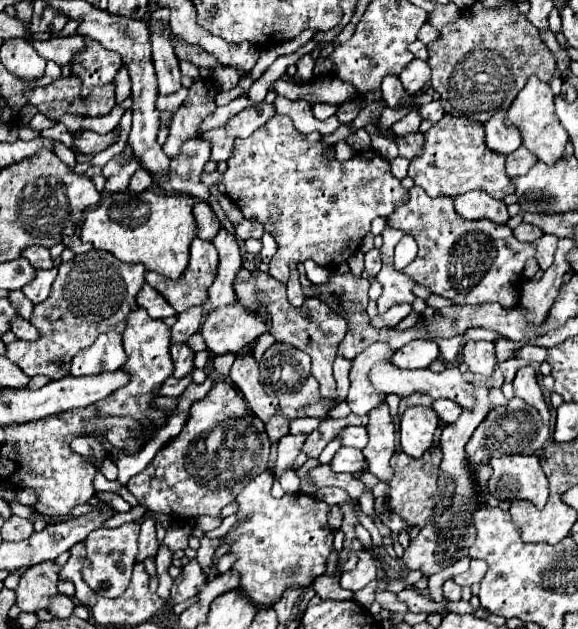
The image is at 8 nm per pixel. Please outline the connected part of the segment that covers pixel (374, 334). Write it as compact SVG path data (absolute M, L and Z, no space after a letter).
M333 273L327 285L323 285L323 287L315 287L315 285L313 285L313 289L311 289L309 293L305 293L305 295L317 293L317 297L319 297L321 301L325 301L335 313L339 313L339 315L343 315L343 317L347 319L349 329L347 329L347 335L345 335L341 347L339 347L339 351L341 351L341 355L343 355L345 359L355 359L365 347L369 347L371 343L377 343L377 341L387 341L393 349L401 349L401 347L407 345L409 341L419 339L419 337L425 335L423 331L417 331L417 329L405 329L403 333L401 333L401 331L395 331L395 329L375 329L375 327L369 323L369 317L367 317L367 311L365 311L365 309L367 309L367 291L369 291L369 281L367 281L367 279L363 279L363 277L353 277L351 273L345 273L345 275Z

